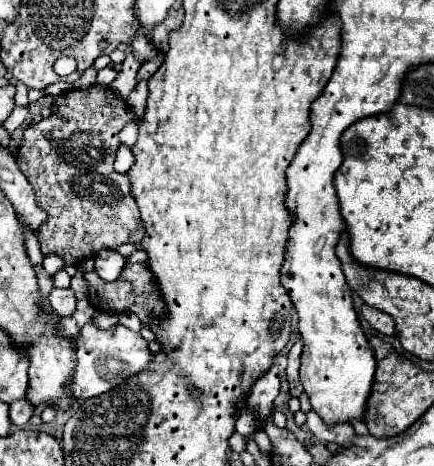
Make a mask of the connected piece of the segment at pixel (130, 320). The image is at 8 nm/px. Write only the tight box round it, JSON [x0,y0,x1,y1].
[119,313,141,333]

